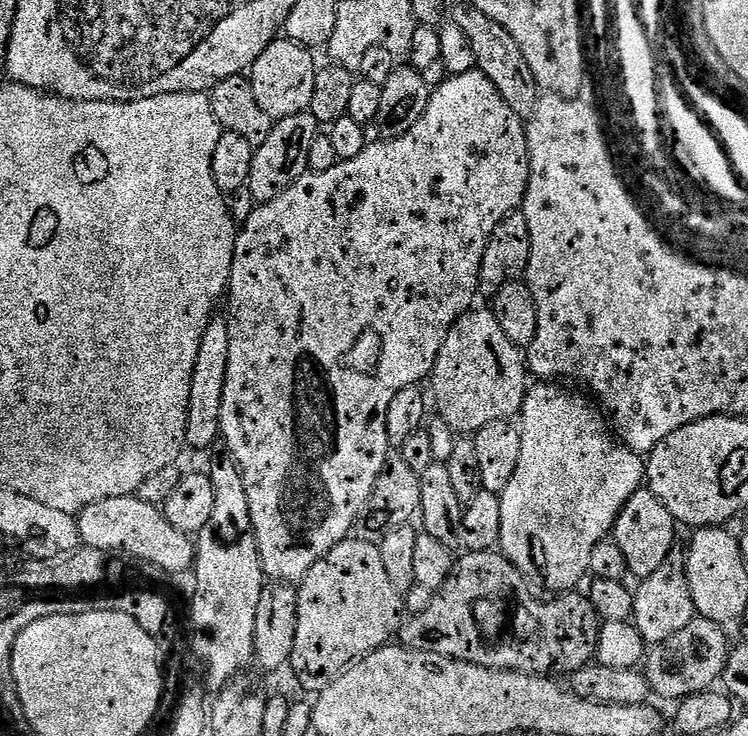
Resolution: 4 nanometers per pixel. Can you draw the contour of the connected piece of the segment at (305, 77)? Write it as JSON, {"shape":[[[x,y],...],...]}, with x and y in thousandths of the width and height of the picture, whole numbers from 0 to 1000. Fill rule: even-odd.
{"shape":[[[384,52],[365,54],[345,77],[334,94],[340,135],[345,144],[364,158],[365,164],[388,160],[400,152],[413,151],[420,133],[420,106],[425,87],[417,83],[418,72]]]}

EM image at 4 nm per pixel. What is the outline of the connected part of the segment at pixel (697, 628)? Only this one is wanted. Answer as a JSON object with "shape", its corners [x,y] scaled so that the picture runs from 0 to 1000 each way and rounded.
{"shape":[[[930,838],[906,860],[873,876],[861,897],[858,912],[868,939],[888,951],[908,954],[920,946],[948,939],[964,923],[976,875],[969,871],[967,849]]]}

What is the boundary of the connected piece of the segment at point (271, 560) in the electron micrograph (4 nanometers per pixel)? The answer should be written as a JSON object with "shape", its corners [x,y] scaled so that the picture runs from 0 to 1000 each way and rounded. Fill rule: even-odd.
{"shape":[[[632,95],[623,101],[612,101],[611,103],[599,103],[588,115],[576,121],[572,132],[572,147],[564,155],[564,160],[559,160],[559,166],[553,166],[553,171],[548,171],[548,177],[543,177],[537,185],[528,188],[508,188],[508,192],[493,194],[484,204],[484,209],[479,209],[479,215],[468,215],[449,221],[441,231],[430,231],[429,234],[408,234],[404,242],[398,242],[398,247],[393,247],[377,264],[372,264],[372,269],[366,269],[354,277],[342,277],[338,288],[328,296],[326,304],[320,306],[316,317],[316,333],[313,334],[313,356],[307,367],[307,378],[305,379],[305,395],[302,398],[302,414],[305,413],[305,429],[302,428],[302,439],[305,442],[305,458],[307,459],[307,486],[302,497],[302,519],[297,530],[297,557],[294,558],[294,590],[297,603],[301,603],[303,618],[316,626],[318,639],[324,644],[324,660],[329,660],[329,682],[334,682],[334,709],[340,715],[340,726],[342,727],[342,740],[345,742],[345,753],[348,762],[353,770],[354,784],[364,791],[400,791],[406,787],[406,781],[417,773],[420,764],[425,764],[441,747],[447,747],[447,742],[452,742],[457,735],[467,732],[472,727],[476,716],[476,705],[481,701],[483,693],[489,688],[489,682],[495,677],[495,671],[500,666],[500,660],[505,655],[505,644],[511,644],[513,632],[521,624],[521,605],[519,602],[519,591],[516,590],[516,557],[521,557],[521,546],[527,546],[527,535],[532,535],[532,530],[543,530],[544,527],[560,523],[563,519],[571,518],[578,510],[578,499],[586,486],[586,481],[591,476],[591,465],[596,459],[596,454],[607,443],[607,438],[619,425],[627,423],[632,417],[631,413],[636,408],[636,397],[643,395],[642,389],[642,363],[644,361],[644,351],[647,341],[660,318],[660,307],[666,307],[666,302],[671,302],[686,288],[691,287],[701,276],[701,265],[706,257],[706,182],[703,168],[697,159],[690,158],[687,149],[682,147],[672,136],[670,128],[662,121],[660,113],[650,101]]]}

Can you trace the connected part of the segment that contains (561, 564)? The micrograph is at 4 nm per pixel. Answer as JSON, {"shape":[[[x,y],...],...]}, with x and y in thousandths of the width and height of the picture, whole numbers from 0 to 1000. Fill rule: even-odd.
{"shape":[[[717,519],[702,531],[693,580],[698,601],[693,633],[676,666],[667,670],[671,715],[666,742],[672,755],[697,777],[710,779],[714,761],[730,798],[743,804],[762,804],[779,783],[787,781],[789,753],[794,753],[799,736],[814,732],[832,688],[837,688],[849,668],[857,667],[864,652],[864,630],[857,615],[845,614],[829,602],[803,556],[782,534],[763,533],[749,519]]]}

